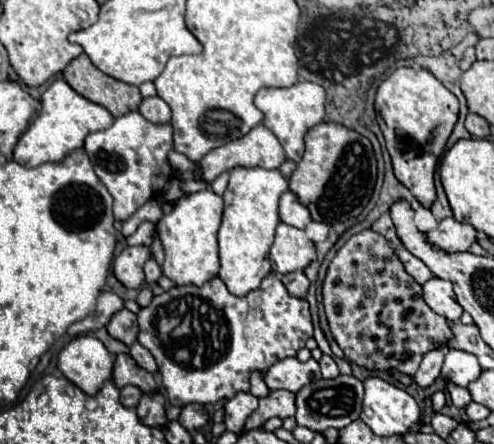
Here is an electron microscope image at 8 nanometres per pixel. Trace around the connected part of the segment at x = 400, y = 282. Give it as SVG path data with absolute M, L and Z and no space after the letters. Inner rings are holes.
M362 230L360 234L354 234L332 258L322 284L322 304L330 332L344 356L366 370L380 370L386 374L390 374L390 370L398 370L400 374L412 378L420 366L420 360L424 358L424 352L430 352L436 348L436 344L448 344L454 338L448 320L436 316L424 304L420 292L422 286L406 274L402 262L396 258L384 236L376 234L374 230Z

